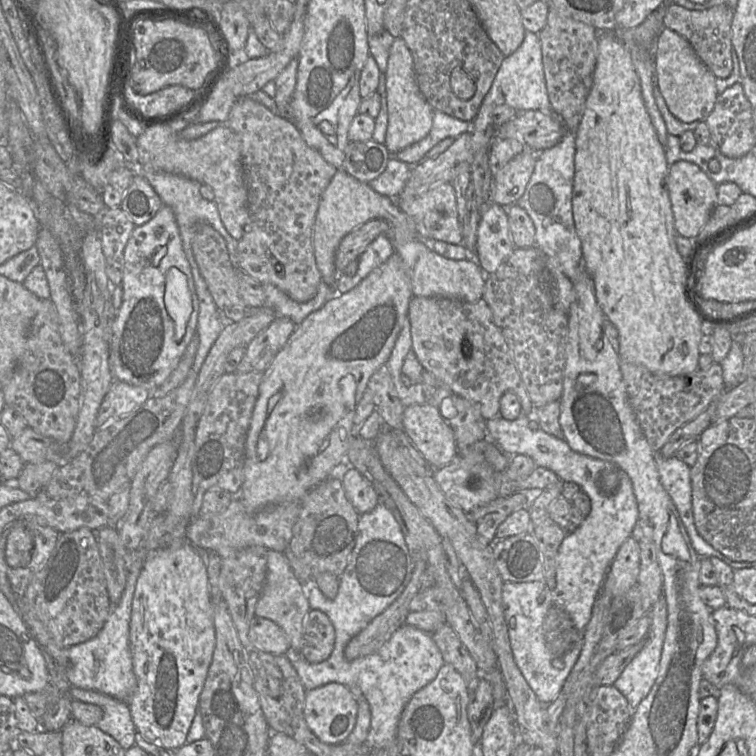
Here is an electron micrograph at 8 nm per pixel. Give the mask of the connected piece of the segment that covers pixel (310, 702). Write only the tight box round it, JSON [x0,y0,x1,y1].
[305,682,357,744]

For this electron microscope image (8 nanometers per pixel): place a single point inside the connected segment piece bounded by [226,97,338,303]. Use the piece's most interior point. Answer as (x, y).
(285, 178)

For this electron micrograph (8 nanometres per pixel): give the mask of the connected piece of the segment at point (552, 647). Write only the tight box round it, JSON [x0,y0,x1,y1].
[486,415,638,705]

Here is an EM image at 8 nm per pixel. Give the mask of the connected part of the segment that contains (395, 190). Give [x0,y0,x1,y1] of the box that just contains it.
[369,157,412,200]

